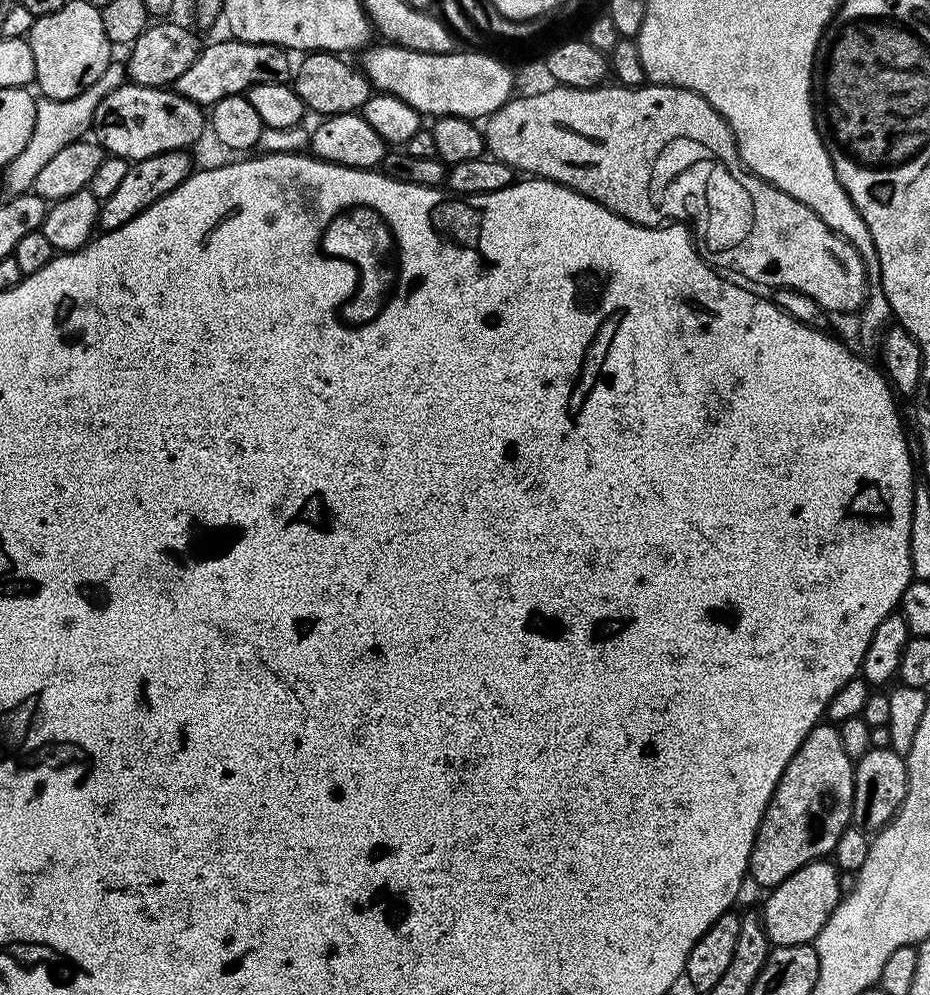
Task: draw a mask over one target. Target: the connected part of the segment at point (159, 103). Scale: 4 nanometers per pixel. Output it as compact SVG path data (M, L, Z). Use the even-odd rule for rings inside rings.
M125 82L98 102L98 110L92 115L91 131L96 132L95 139L105 153L135 162L154 158L154 154L191 149L191 144L206 132L206 112L201 105L182 98L182 94L171 87L147 88Z

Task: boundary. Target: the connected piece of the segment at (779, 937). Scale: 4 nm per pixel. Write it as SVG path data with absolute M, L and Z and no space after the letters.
M831 859L811 860L806 866L794 870L790 878L771 889L765 895L768 897L764 900L764 912L762 911L769 945L781 948L812 944L822 926L826 926L830 914L834 914L841 902L840 874L840 869Z

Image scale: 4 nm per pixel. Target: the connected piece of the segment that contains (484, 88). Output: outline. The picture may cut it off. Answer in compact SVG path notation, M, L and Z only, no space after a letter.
M371 45L363 51L361 69L377 91L402 98L422 116L466 117L473 122L484 120L513 97L515 73L492 56L459 50L430 53L398 45L379 45Z

